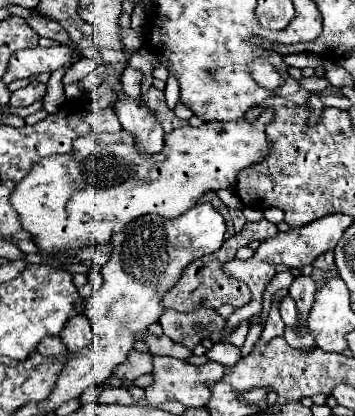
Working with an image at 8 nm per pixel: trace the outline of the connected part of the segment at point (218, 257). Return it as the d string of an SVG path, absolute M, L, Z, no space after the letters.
M268 220L246 222L244 228L242 228L242 232L236 234L236 236L232 236L232 238L228 238L228 240L222 244L220 250L216 250L216 252L212 252L212 254L208 254L208 256L202 256L202 258L198 258L196 262L192 262L192 264L184 270L180 282L178 282L172 290L168 290L168 294L164 294L162 306L164 306L164 308L174 308L174 310L178 310L178 312L190 312L190 310L194 310L198 304L204 304L204 306L208 306L208 308L218 308L218 306L222 306L222 304L232 304L232 306L240 308L240 306L248 304L248 302L252 300L252 292L250 292L248 286L244 286L244 282L240 282L238 278L232 278L232 276L224 274L224 264L230 262L230 260L234 260L234 254L236 254L238 248L248 246L252 240L274 238L276 234L278 234L278 228L276 228L272 222L268 222Z

